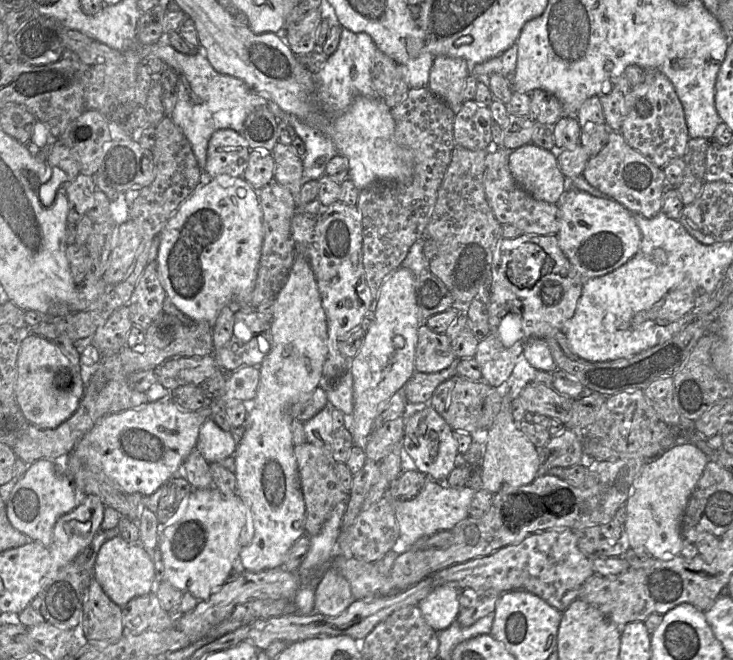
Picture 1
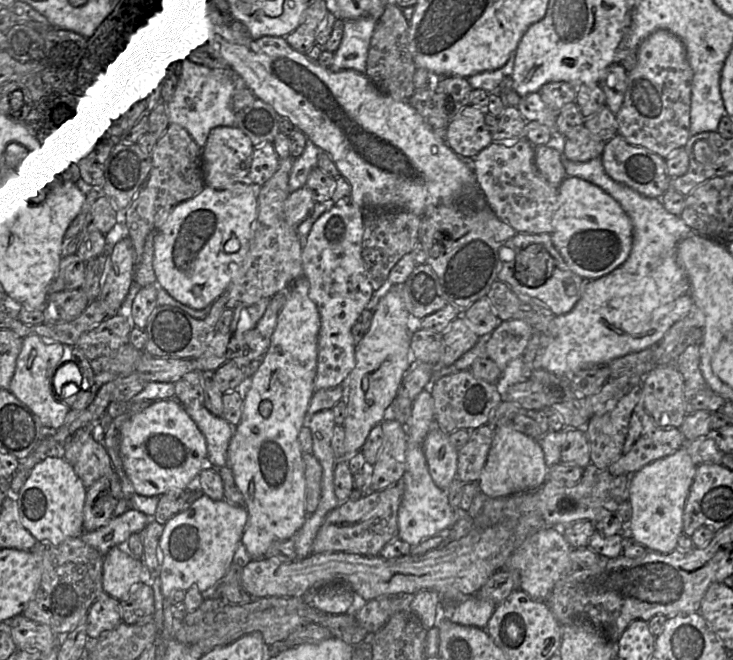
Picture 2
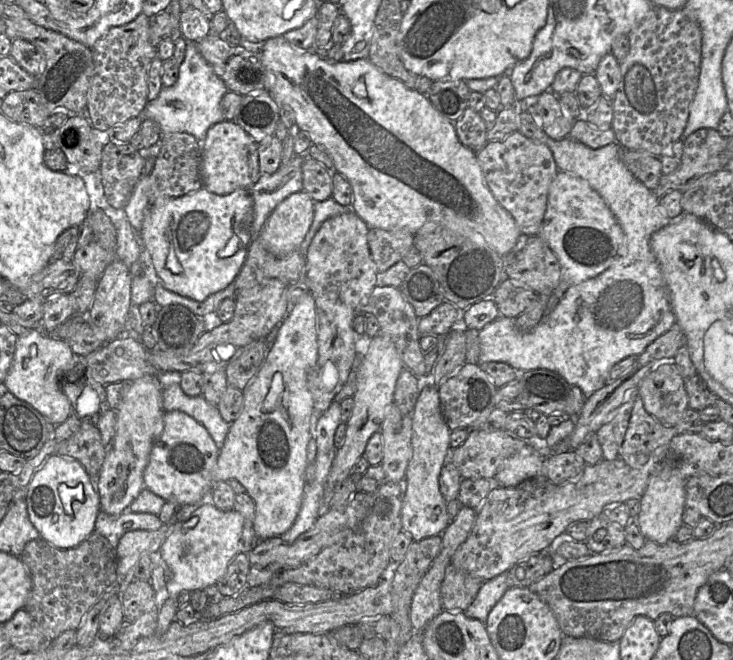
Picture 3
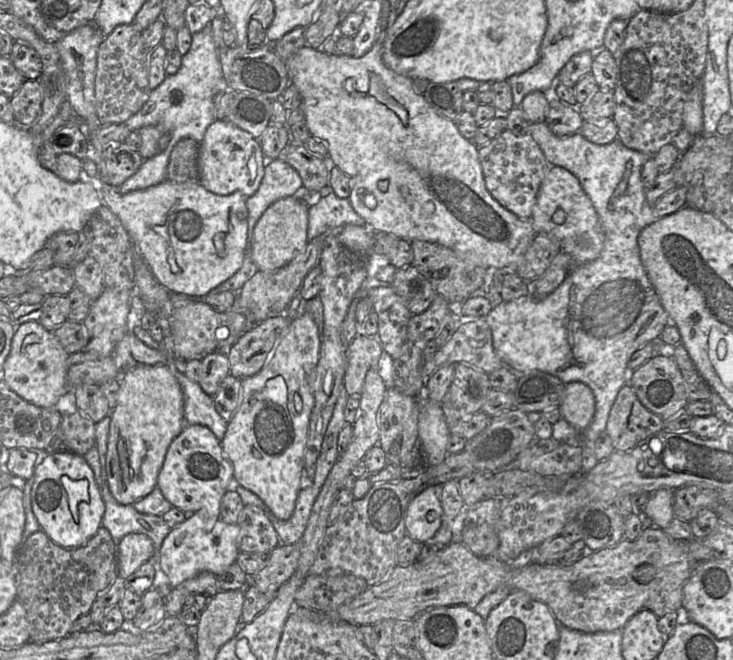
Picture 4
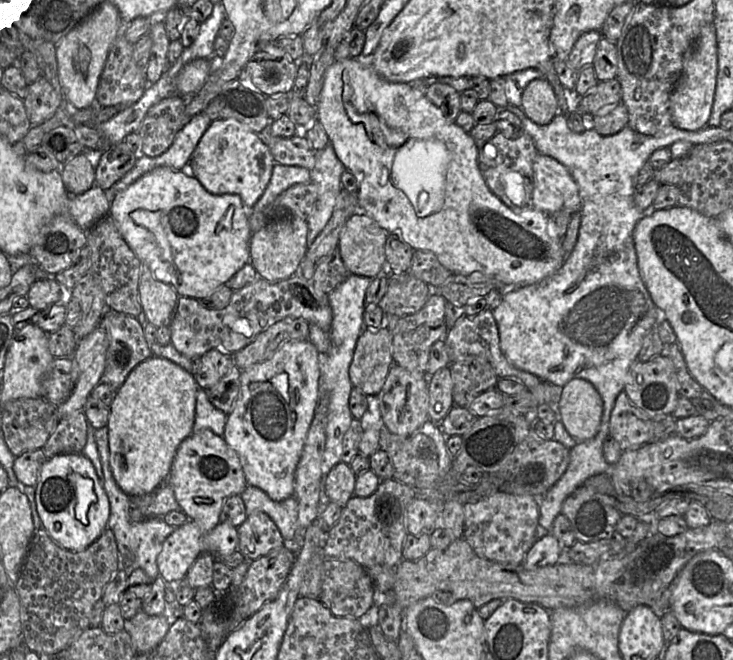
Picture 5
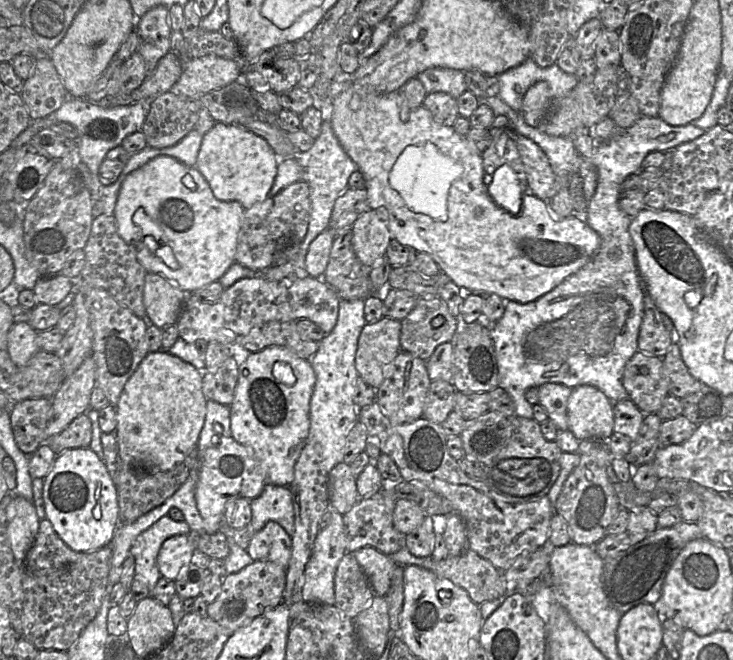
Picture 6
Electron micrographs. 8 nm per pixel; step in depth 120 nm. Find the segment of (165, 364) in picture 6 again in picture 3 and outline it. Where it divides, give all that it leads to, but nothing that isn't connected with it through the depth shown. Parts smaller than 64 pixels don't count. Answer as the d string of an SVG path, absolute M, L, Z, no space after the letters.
M156 374L125 382L118 408L115 434L107 448L106 456L96 482L100 510L119 515L145 488L143 473L148 464L155 441L164 429L163 387Z

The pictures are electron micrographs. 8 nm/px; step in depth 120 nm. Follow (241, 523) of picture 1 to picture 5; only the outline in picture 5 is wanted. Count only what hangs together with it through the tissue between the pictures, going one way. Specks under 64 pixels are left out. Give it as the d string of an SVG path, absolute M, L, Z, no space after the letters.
M187 520L165 539L162 549L157 557L157 566L160 576L167 584L179 582L187 575L188 570L197 557L204 552L209 552L215 559L220 560L238 550L239 535L236 527L219 523L210 532L203 532L200 526L193 520Z

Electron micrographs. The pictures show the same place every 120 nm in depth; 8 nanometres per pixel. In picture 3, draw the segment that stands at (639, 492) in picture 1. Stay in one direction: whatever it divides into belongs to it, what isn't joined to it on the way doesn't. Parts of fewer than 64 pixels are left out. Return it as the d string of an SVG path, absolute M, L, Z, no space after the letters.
M652 476L649 479L646 491L640 498L640 511L636 519L641 533L646 540L664 544L674 539L679 527L683 525L683 512L686 500L686 479L680 477Z

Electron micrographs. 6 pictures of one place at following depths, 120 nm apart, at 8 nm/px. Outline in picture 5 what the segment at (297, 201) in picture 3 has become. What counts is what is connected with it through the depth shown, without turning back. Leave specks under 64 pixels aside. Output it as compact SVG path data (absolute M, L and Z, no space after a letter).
M282 215L271 219L263 228L252 234L249 243L250 263L258 277L268 282L286 280L297 274L308 250L308 222L297 216Z

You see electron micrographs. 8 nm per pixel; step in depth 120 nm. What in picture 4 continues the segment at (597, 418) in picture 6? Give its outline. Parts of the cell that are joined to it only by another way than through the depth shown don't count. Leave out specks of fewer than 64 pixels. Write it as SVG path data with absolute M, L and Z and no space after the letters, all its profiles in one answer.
M579 381L567 383L559 411L563 419L579 433L583 432L595 413L595 397L591 388Z

